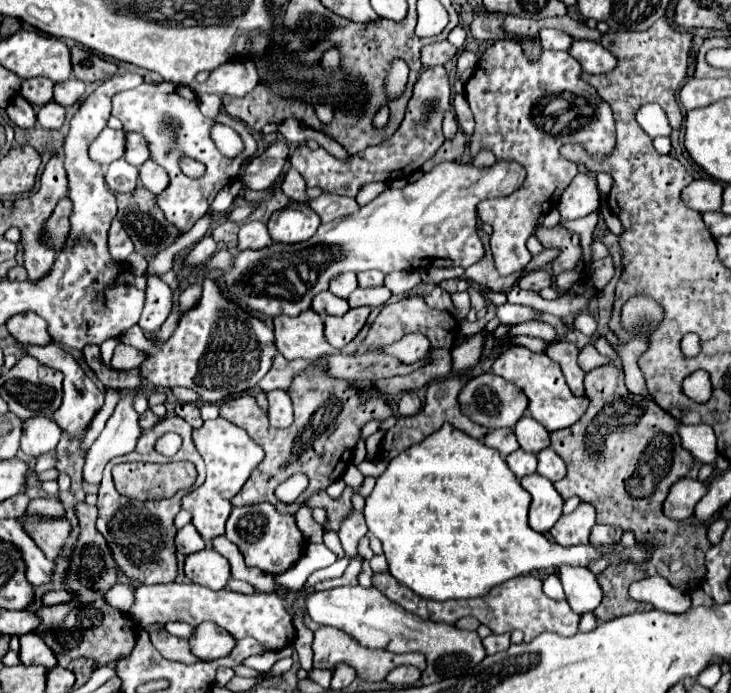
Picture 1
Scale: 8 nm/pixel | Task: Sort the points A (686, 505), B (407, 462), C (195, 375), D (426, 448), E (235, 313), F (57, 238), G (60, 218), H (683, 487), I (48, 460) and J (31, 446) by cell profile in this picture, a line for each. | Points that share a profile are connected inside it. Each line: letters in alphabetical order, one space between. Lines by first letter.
A H
B D
C E
F G
I
J

